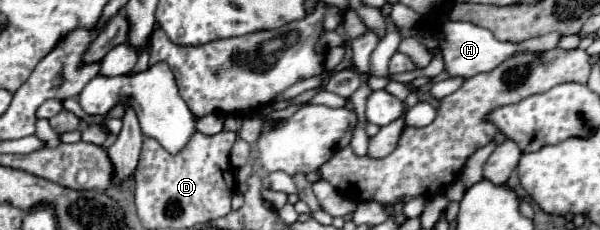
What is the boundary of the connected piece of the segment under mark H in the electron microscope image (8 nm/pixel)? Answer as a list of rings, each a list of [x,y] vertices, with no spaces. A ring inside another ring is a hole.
[[[445,21],[441,25],[441,29],[439,29],[439,37],[441,37],[443,59],[445,59],[445,71],[451,77],[469,79],[469,77],[473,77],[477,73],[495,69],[499,63],[503,63],[507,57],[511,57],[517,51],[525,51],[525,49],[533,51],[533,53],[549,51],[549,49],[553,49],[559,43],[563,33],[547,33],[543,37],[529,39],[529,41],[523,41],[523,43],[503,43],[503,41],[497,41],[493,37],[493,33],[489,29],[485,29],[485,27],[473,25],[469,21]]]

